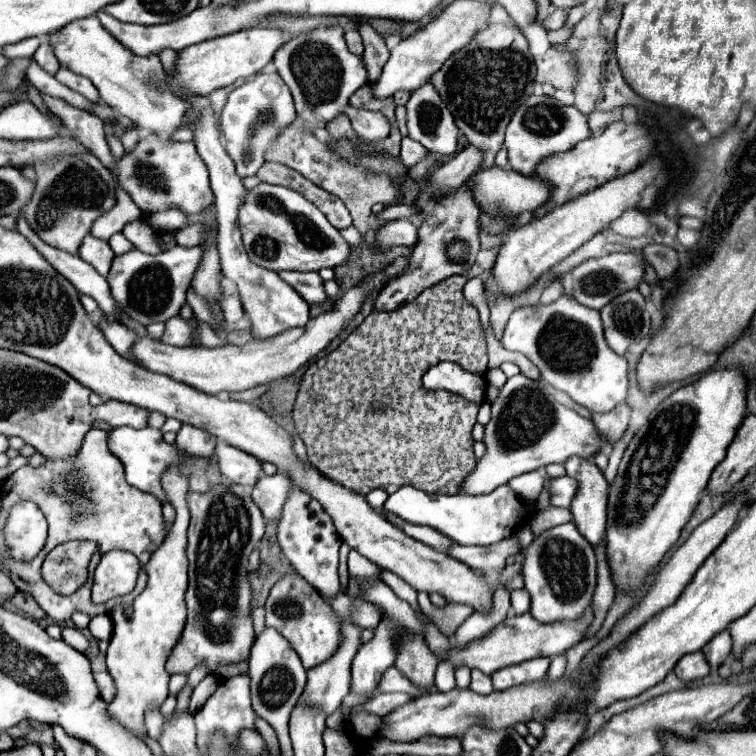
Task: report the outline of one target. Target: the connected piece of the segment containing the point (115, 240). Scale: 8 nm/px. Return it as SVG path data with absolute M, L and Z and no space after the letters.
M122 232L114 234L114 236L108 240L108 244L110 244L110 248L114 250L114 254L116 254L116 256L118 256L118 254L126 254L130 248L134 248L134 246L124 238L124 234L122 234Z

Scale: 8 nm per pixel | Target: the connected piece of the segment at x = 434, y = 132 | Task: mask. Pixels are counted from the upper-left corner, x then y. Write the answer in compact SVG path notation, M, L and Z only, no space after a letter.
M428 82L422 88L414 90L410 100L406 102L406 126L408 126L408 136L416 142L420 142L426 150L448 156L456 152L456 140L458 140L458 128L454 124L454 118L446 104L442 102L440 94L436 88Z

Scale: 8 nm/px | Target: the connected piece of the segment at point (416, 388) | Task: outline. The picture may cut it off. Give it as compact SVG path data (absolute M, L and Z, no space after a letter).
M450 276L450 278L442 280L442 282L438 282L436 286L426 288L412 302L408 302L408 304L392 310L392 312L370 314L336 350L332 350L330 354L318 358L316 362L312 362L308 366L308 370L304 372L302 382L300 382L300 390L298 390L298 398L296 398L292 416L294 416L296 430L298 430L300 438L304 440L304 444L308 448L308 460L310 460L310 464L314 468L318 468L328 478L336 480L338 484L342 484L342 486L358 492L358 494L368 494L374 488L382 488L388 494L394 494L396 490L400 490L402 486L408 486L408 484L418 488L418 490L424 490L428 494L458 494L460 480L464 480L464 476L468 472L472 472L472 468L476 464L476 456L472 452L472 444L474 444L474 440L472 440L472 426L476 424L478 406L468 402L468 400L464 400L458 394L452 394L452 392L432 392L432 390L426 390L422 386L422 376L424 376L424 372L430 366L434 366L438 362L444 362L444 360L450 360L450 362L456 362L456 364L466 364L466 370L474 372L474 374L484 374L486 372L486 364L488 364L486 336L480 330L478 310L462 294L462 286L464 284L466 284L464 276Z

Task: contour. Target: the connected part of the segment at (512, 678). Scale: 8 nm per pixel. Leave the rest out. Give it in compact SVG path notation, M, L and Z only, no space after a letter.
M534 658L534 660L514 664L514 666L506 666L492 674L492 684L496 690L504 690L516 684L534 682L546 676L548 666L550 666L550 658Z

